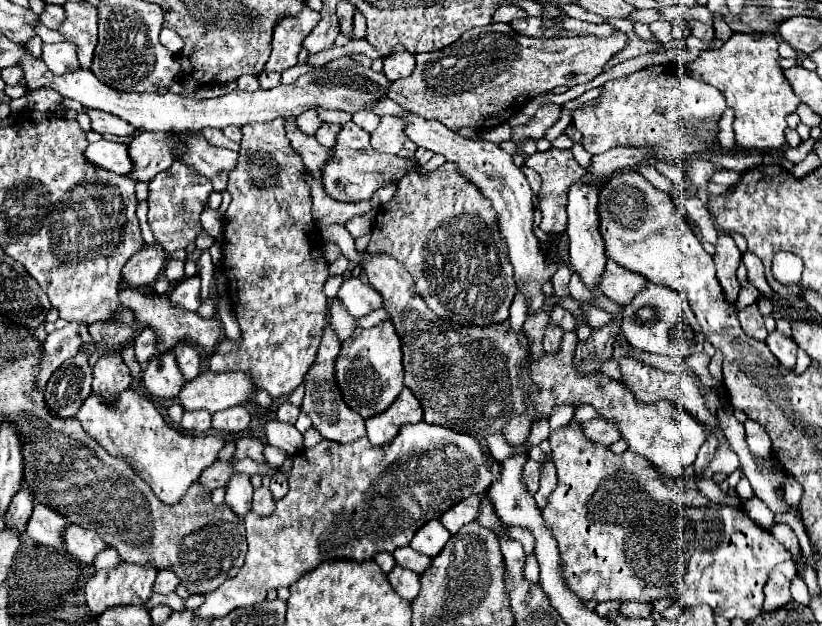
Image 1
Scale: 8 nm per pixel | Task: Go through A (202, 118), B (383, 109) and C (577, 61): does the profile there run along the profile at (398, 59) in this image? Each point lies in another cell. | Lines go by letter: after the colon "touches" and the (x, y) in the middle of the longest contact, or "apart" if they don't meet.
A: touches (386, 76)
B: apart
C: touches (407, 75)

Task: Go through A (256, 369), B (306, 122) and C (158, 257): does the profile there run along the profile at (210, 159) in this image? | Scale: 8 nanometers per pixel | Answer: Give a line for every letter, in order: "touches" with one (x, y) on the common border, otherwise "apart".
A: touches (237, 164)
B: apart
C: apart

